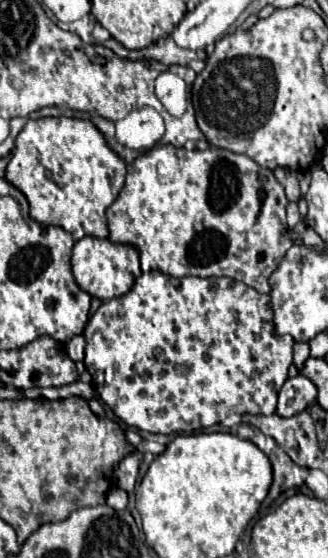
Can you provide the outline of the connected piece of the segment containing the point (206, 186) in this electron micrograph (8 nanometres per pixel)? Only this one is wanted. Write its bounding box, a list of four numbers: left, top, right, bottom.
[107,146,293,294]

